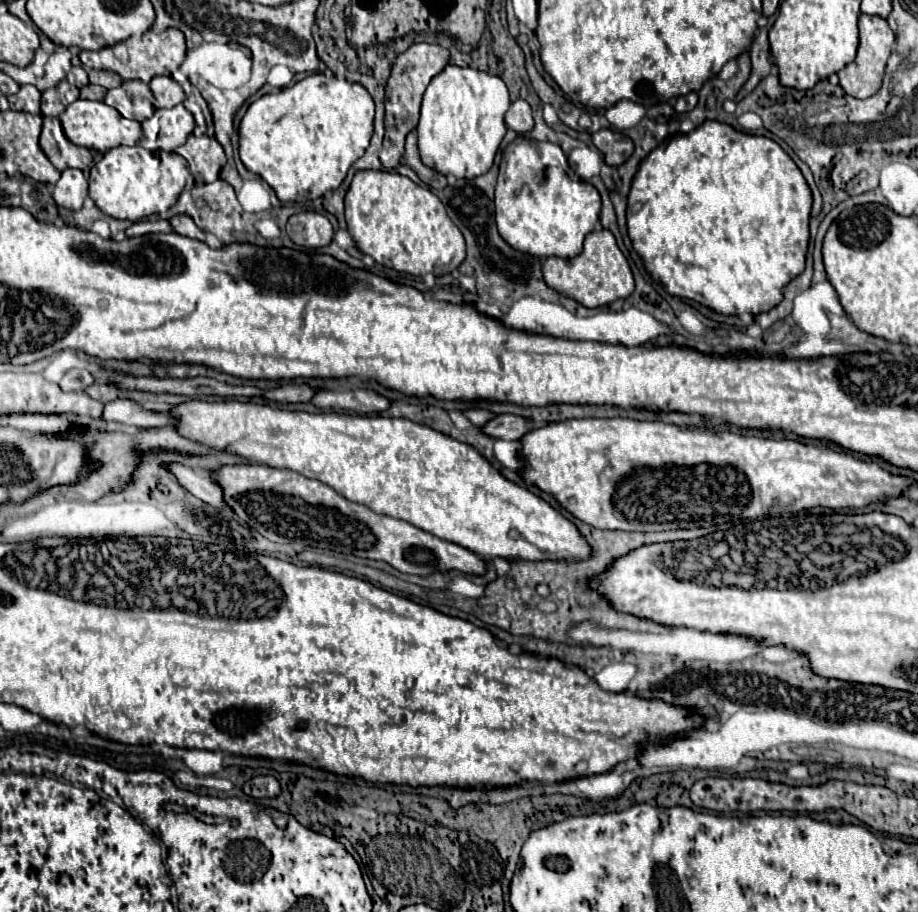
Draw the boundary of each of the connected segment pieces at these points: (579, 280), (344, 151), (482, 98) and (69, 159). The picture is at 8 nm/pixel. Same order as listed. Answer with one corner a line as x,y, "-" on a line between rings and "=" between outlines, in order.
608,229
592,231
584,241
582,253
576,255
574,259
560,259
560,257
544,259
542,273
548,287
552,287
558,293
564,293
566,297
590,309
606,307
616,299
626,299
634,291
630,265
622,255
622,251
618,249
614,235
=
314,73
314,75
308,75
304,77
302,81
294,83
292,87
286,87
286,89
280,89
276,93
268,93
268,95
262,95
260,99
256,99
254,103
250,103
246,115
242,117
242,123
238,128
239,135
239,155
242,159
242,163
246,165
248,171
260,175
274,191
276,191
276,197
280,201
308,201
308,199
318,199
322,197
326,191
334,191
340,187
340,183
344,181
346,177
346,171
350,169
350,165
360,159
360,155
364,155
368,143
370,143
370,137
374,132
374,101
370,97
370,93
360,85
360,83
348,83
346,79
336,79
336,77
330,77
330,75
324,75
324,73
=
446,65
430,81
422,99
422,115
416,127
422,163
434,171
440,171
442,175
452,173
454,177
462,177
462,179
474,179
474,177
484,175
492,167
498,145
504,139
504,133
506,133
504,113
508,111
508,107
510,107
508,89
500,77
488,75
472,67
462,69
458,65
=
44,117
42,133
40,133
40,147
58,171
64,171
68,167
86,171
92,167
92,153
86,147
78,147
70,143
56,117

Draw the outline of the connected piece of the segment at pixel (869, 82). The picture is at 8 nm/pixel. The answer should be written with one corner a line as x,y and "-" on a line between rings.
860,15
858,19
858,29
860,29
860,47
858,47
858,55
852,63
848,63
840,73
840,87
858,99
870,97
874,95
880,85
882,85
882,77
884,77
884,69
886,69
886,61
888,55
892,53
892,45
894,45
894,31
890,29
890,25
886,23
886,19
882,17
872,17
872,15

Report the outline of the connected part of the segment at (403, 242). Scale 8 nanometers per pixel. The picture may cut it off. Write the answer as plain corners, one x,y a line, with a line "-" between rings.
358,171
350,183
344,201
346,201
348,231
356,241
356,247
362,253
374,257
376,263
420,277
424,273
434,275
452,273
464,261
466,247
460,229
448,219
442,201
430,189
416,185
412,179
392,171

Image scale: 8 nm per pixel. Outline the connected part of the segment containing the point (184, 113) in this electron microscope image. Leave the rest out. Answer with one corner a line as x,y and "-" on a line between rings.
184,105
172,109
156,109
152,117
141,123
140,145
151,152
174,151
184,145
196,127
192,113

